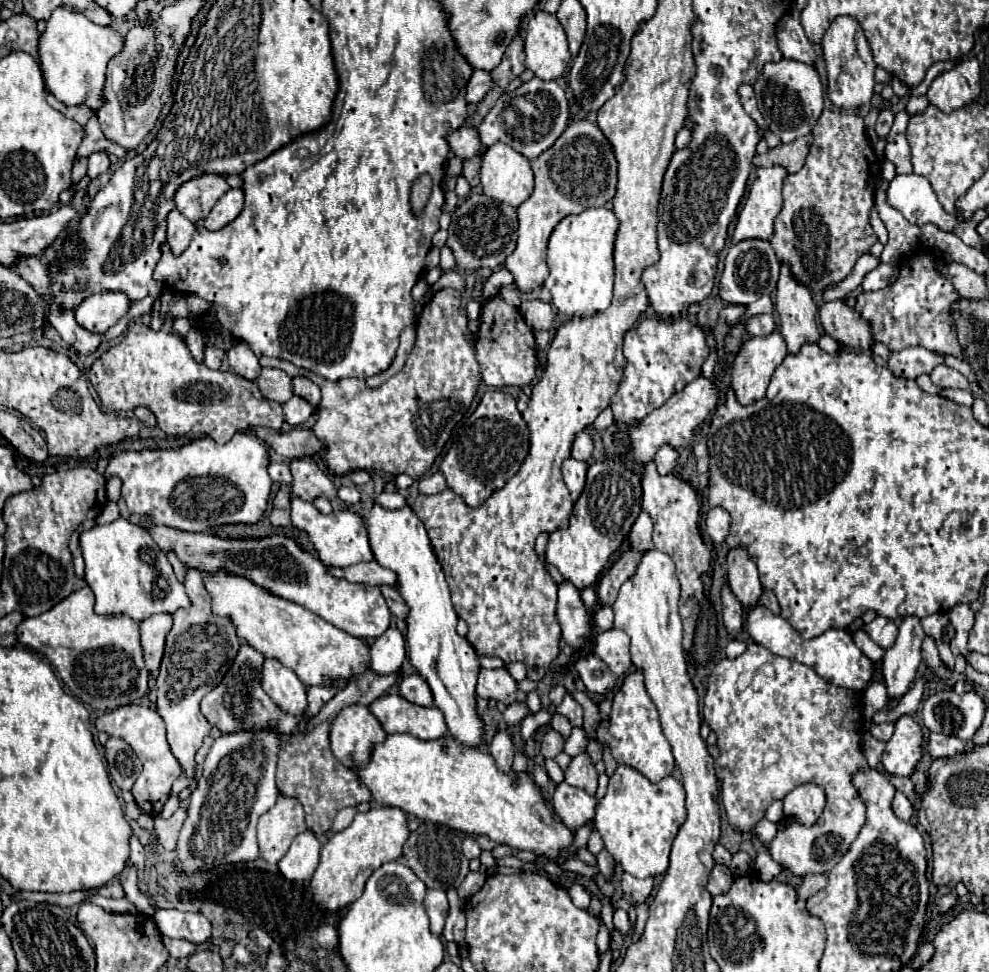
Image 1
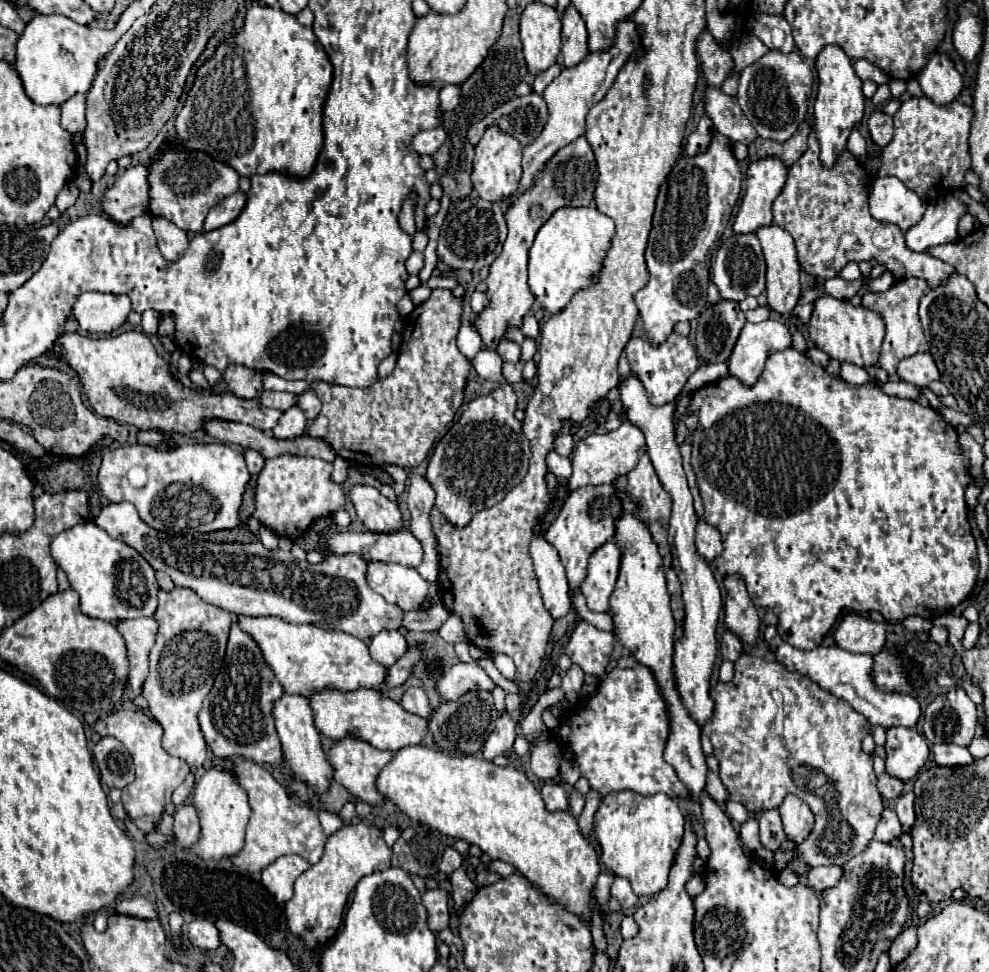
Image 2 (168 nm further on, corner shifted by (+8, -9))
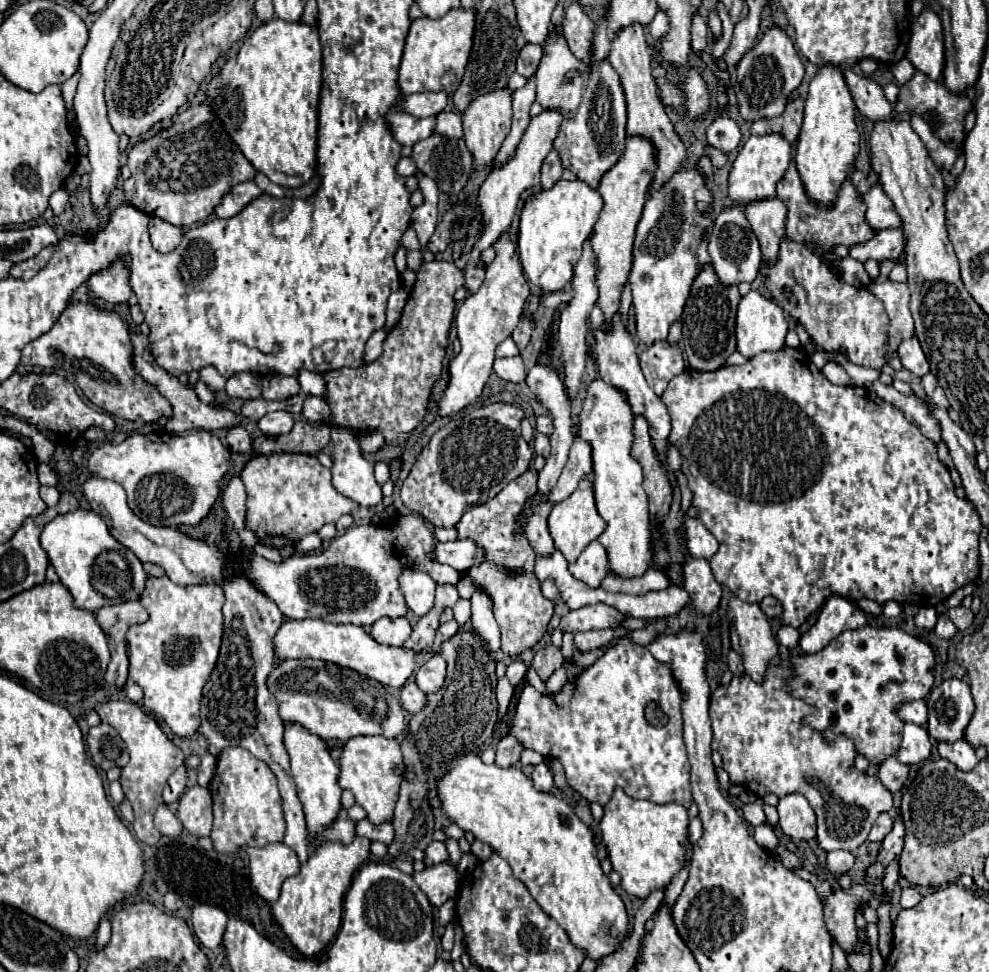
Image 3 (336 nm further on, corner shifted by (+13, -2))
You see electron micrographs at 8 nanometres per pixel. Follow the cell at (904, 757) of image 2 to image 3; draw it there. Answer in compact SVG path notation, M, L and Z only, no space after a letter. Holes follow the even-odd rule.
M904 723L902 743L894 757L904 765L914 765L914 763L926 761L930 757L930 753L932 753L932 743L930 743L928 731L920 725Z

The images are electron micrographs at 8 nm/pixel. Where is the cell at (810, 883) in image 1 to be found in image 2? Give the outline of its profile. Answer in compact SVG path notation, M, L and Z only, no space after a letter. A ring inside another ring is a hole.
M817 866L809 870L809 886L817 892L823 892L835 886L841 880L843 866Z

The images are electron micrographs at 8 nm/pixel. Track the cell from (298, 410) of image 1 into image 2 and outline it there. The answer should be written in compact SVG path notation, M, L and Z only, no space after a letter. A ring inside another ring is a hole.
M293 406L279 418L279 422L273 428L273 436L275 438L297 438L305 434L305 428L307 428L307 420L305 420L303 410L299 406Z

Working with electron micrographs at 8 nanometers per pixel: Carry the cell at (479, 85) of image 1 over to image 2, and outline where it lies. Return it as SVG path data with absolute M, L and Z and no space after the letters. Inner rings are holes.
M445 86L439 90L439 110L441 112L449 112L455 110L455 106L459 104L461 98L461 90L459 86Z

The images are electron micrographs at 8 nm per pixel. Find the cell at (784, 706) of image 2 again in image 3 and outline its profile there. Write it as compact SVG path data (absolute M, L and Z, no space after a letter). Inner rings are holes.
M768 665L764 681L756 683L746 673L734 675L728 685L720 685L710 699L710 719L712 719L712 749L722 755L722 767L728 771L734 785L750 789L754 795L764 797L768 793L802 793L818 817L816 841L824 851L856 851L868 837L872 823L882 811L892 807L892 793L876 779L854 767L856 747L846 735L836 735L830 729L816 731L804 717L808 713L806 701L794 697L790 679L796 677L790 667Z

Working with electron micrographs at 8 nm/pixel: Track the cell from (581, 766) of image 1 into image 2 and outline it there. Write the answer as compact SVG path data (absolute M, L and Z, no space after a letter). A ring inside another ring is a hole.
M577 790L571 792L571 798L569 798L569 806L571 806L571 814L575 818L579 818L579 814L583 812L583 806L585 806L585 796L579 794Z

